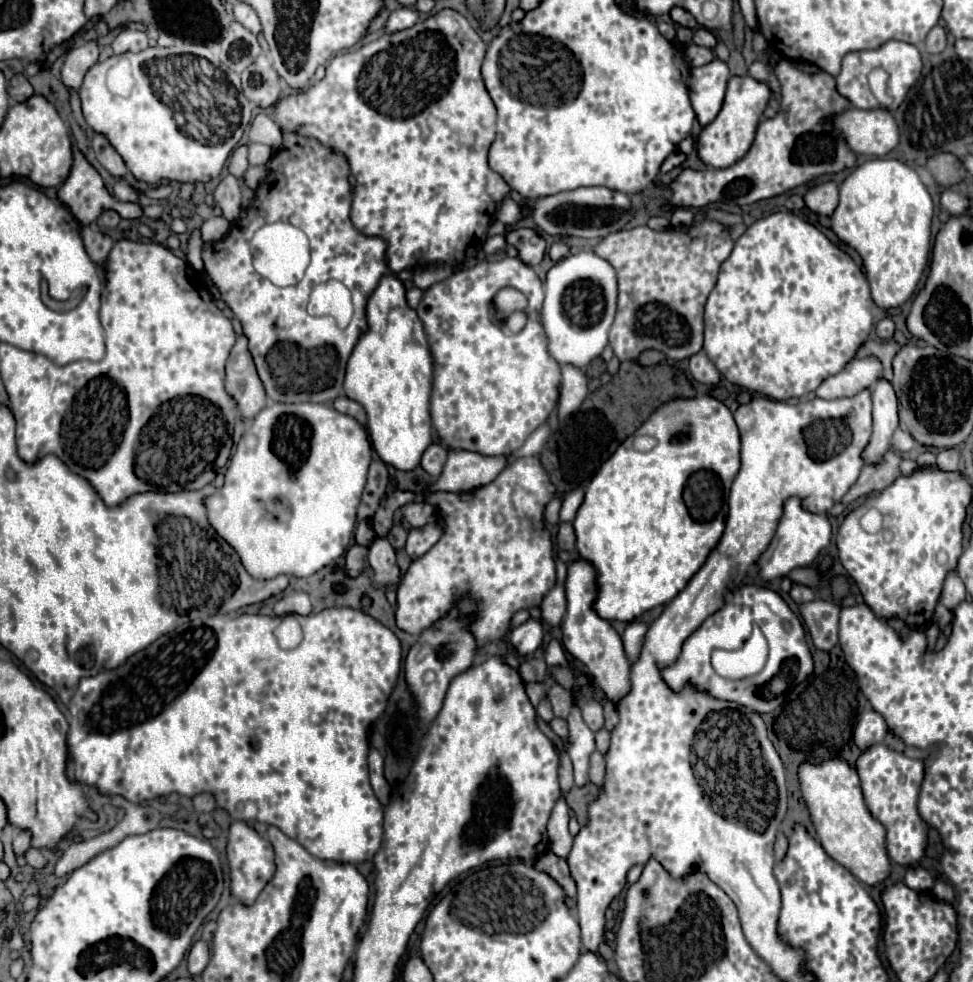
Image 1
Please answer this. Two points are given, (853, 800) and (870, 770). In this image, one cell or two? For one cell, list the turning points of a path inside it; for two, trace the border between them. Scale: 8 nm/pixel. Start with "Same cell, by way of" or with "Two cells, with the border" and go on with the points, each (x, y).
Two cells, with the border (855, 767), (860, 778), (867, 808), (885, 826), (887, 854), (893, 864)

